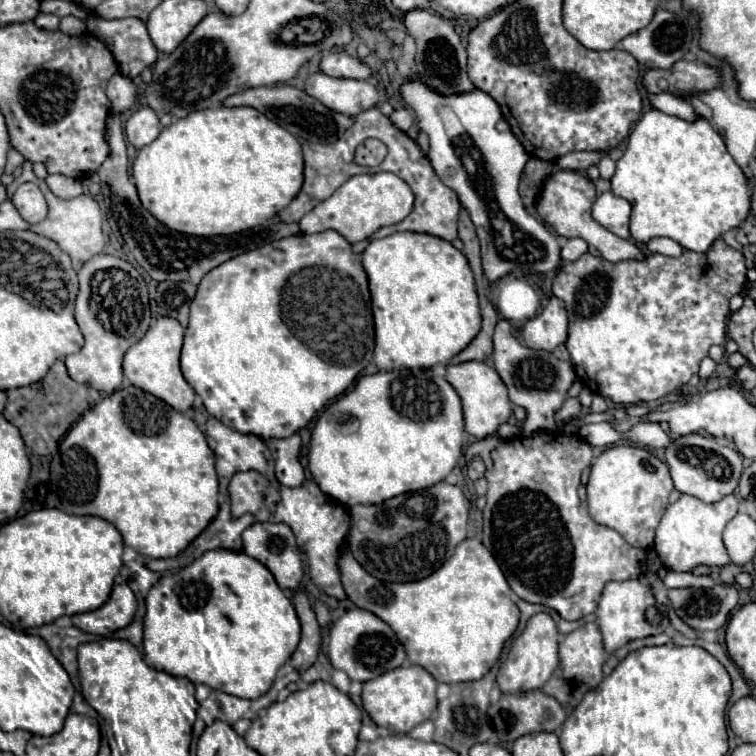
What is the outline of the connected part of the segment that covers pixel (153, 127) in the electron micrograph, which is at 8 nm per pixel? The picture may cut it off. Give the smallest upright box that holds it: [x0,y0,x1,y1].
[125,105,161,149]

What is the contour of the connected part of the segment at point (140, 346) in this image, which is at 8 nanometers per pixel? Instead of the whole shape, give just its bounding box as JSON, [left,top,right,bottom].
[123,317,195,413]

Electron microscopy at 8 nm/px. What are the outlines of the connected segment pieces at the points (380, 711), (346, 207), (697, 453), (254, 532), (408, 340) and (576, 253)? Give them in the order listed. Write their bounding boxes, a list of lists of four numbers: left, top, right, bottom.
[[363,667,437,733],[299,173,415,243],[663,433,743,503],[243,523,303,589],[363,233,481,371],[561,237,587,261]]

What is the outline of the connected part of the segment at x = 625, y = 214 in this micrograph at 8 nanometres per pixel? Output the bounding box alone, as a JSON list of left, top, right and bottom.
[593,191,631,239]

